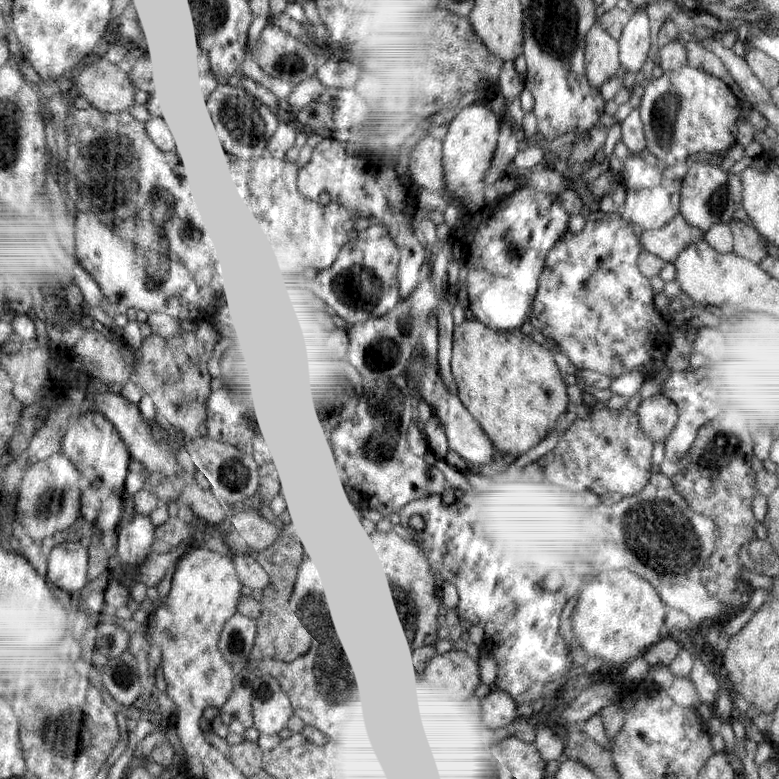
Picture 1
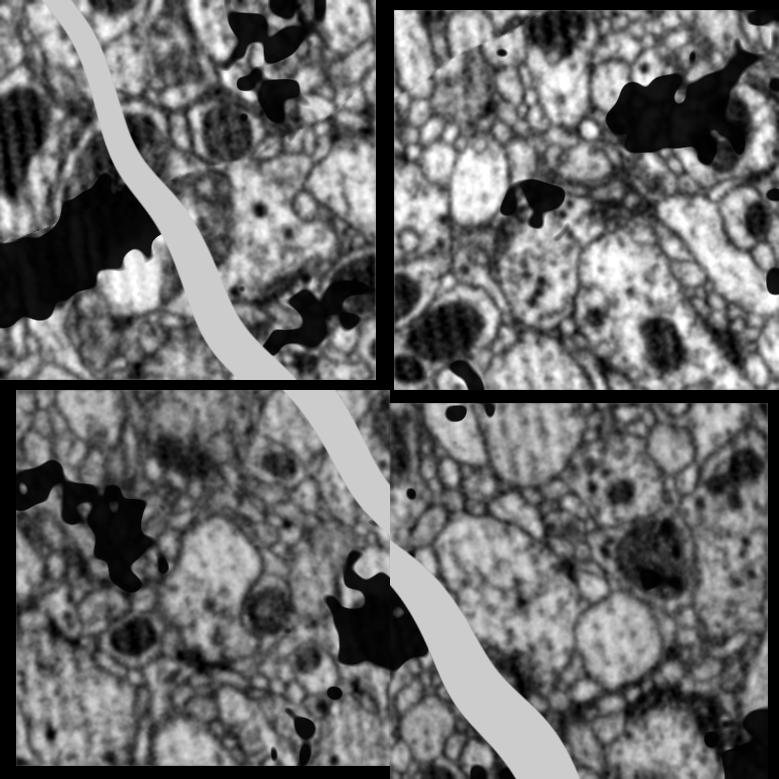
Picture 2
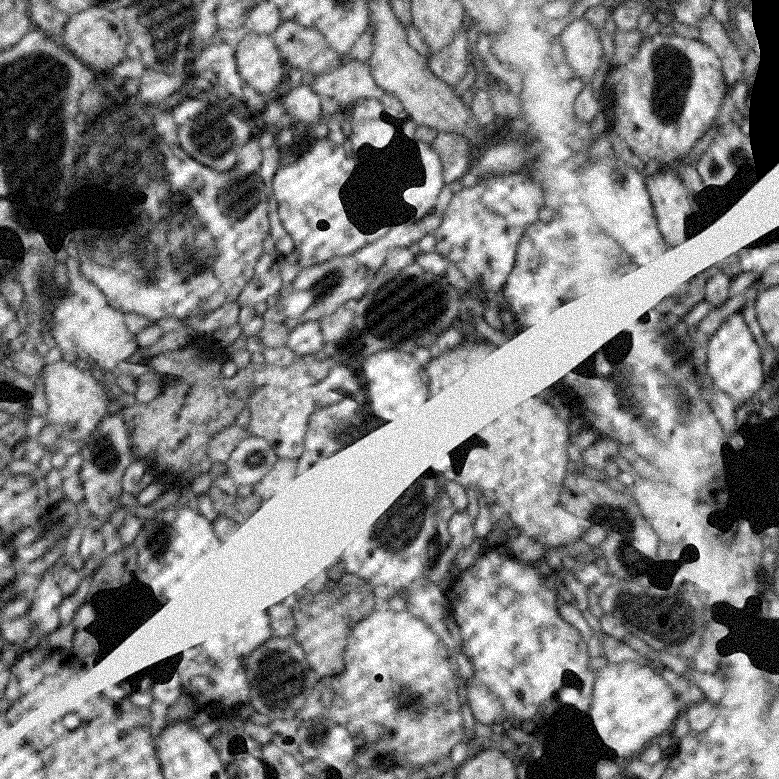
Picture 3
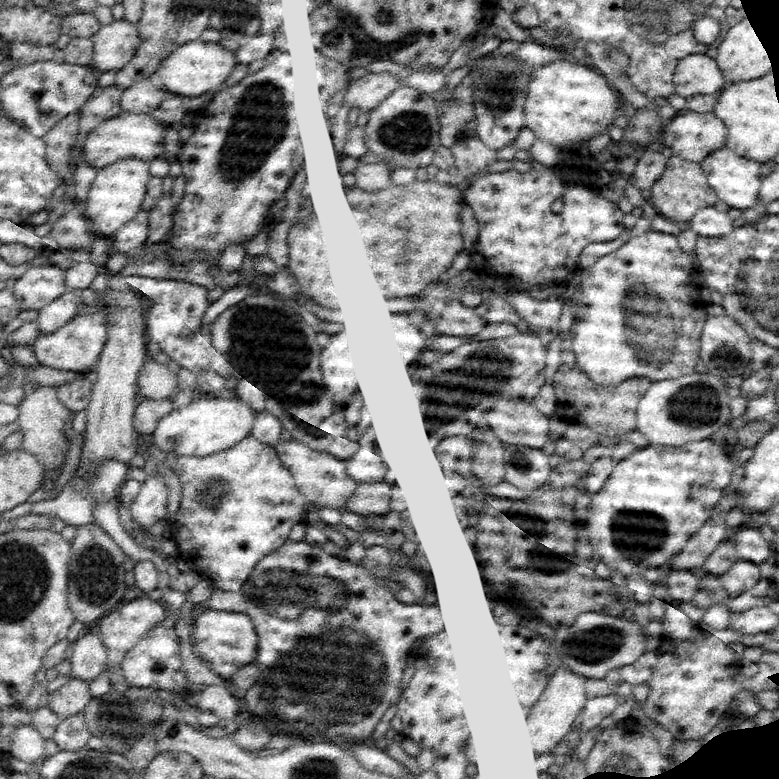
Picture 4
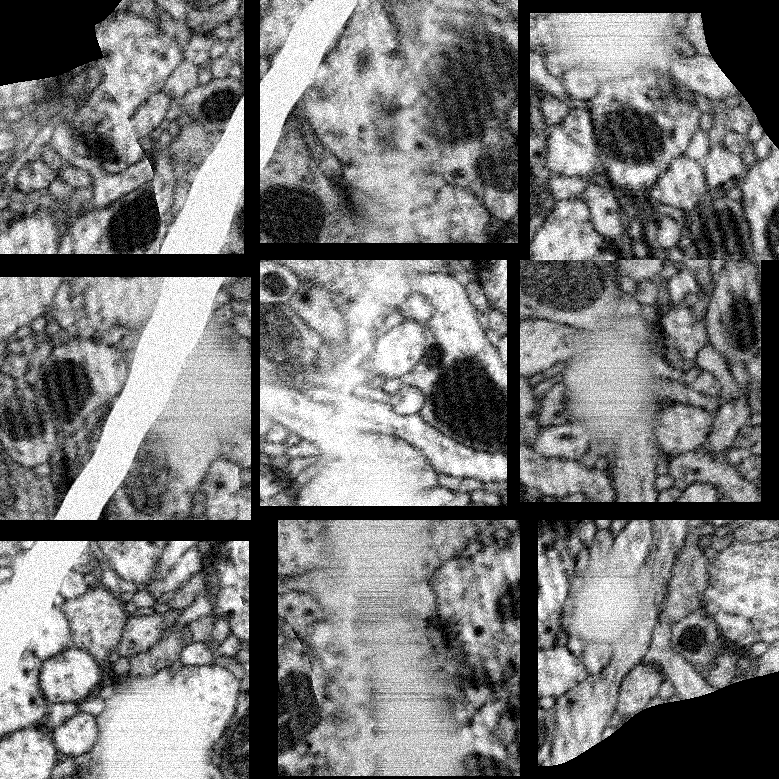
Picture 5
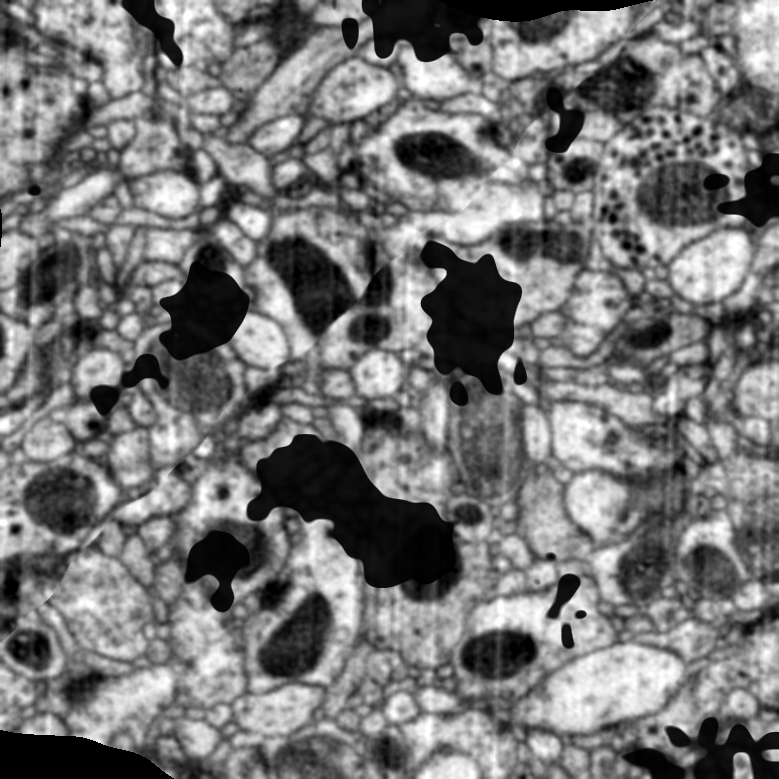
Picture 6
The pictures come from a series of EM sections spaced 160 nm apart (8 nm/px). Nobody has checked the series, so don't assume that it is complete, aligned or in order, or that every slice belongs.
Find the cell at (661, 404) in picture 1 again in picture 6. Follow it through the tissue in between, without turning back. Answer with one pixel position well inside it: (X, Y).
(600, 124)

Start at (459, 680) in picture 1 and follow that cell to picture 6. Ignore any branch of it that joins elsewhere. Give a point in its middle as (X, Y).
(763, 390)

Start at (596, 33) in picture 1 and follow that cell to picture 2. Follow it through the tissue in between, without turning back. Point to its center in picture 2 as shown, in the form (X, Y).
(613, 87)

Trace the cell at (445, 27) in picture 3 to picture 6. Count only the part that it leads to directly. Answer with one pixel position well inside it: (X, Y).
(2, 261)

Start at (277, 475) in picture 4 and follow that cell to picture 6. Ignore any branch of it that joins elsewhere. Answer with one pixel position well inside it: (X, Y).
(193, 375)

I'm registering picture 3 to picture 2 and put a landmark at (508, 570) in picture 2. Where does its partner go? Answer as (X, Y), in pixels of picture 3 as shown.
(528, 630)

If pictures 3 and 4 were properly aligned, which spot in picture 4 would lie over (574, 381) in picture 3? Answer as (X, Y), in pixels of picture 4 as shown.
(250, 225)

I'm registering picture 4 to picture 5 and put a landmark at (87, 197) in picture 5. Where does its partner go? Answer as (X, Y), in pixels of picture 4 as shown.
(690, 567)

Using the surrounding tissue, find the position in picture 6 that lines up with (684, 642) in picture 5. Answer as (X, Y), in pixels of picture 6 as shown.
(291, 17)

